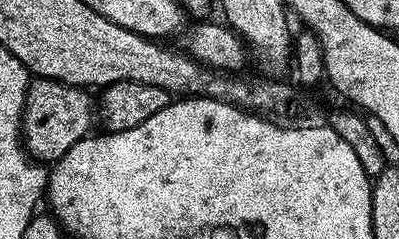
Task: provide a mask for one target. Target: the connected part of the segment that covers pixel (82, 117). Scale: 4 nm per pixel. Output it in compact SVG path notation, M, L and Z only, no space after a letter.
M33 78L24 95L20 134L25 151L41 165L54 165L78 141L89 138L92 127L92 99L82 87L71 87L53 79Z

